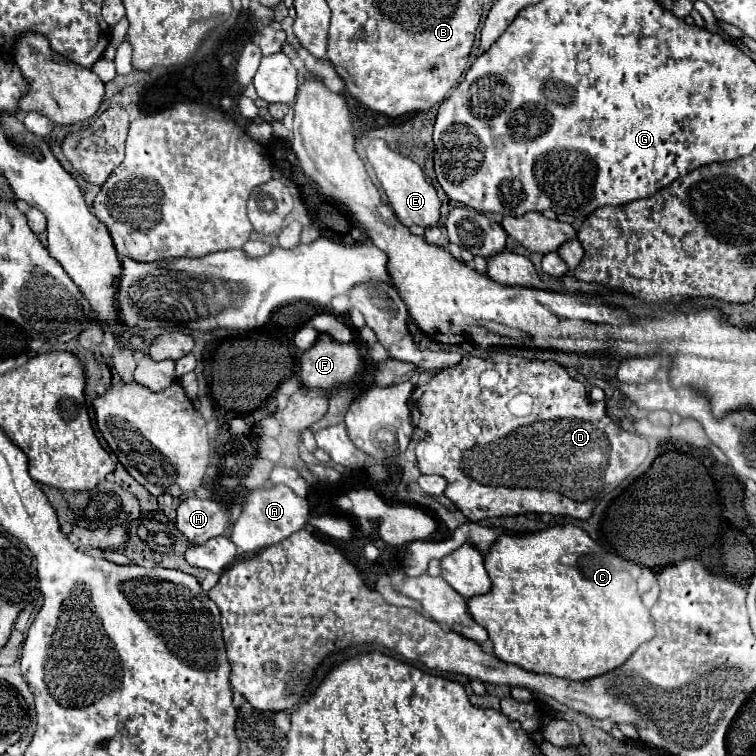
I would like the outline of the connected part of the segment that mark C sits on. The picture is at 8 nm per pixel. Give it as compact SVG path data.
M555 525L555 527L547 527L541 531L525 531L525 533L503 533L483 555L485 561L485 569L489 573L491 579L491 591L485 595L475 595L467 601L467 609L469 615L475 619L475 623L479 623L481 627L487 629L489 639L493 643L493 653L505 661L505 663L513 663L519 665L527 671L533 673L549 673L549 675L557 675L557 677L565 677L565 679L573 679L573 681L581 681L581 679L591 679L595 675L601 675L603 671L611 671L615 667L619 667L641 643L649 641L655 635L655 627L651 621L649 611L643 607L641 597L637 593L637 583L635 579L629 575L629 571L623 567L621 557L607 553L599 543L595 543L581 527L577 525Z

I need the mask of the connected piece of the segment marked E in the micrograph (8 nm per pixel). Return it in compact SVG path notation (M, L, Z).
M373 139L367 145L367 159L375 169L375 175L377 175L379 183L381 183L381 187L383 187L387 199L389 199L389 205L393 207L393 211L397 213L399 221L405 227L411 227L411 225L435 227L437 225L439 207L441 207L441 203L437 199L437 191L433 189L433 185L429 185L425 181L421 167L413 159L391 151L389 145L383 139Z

